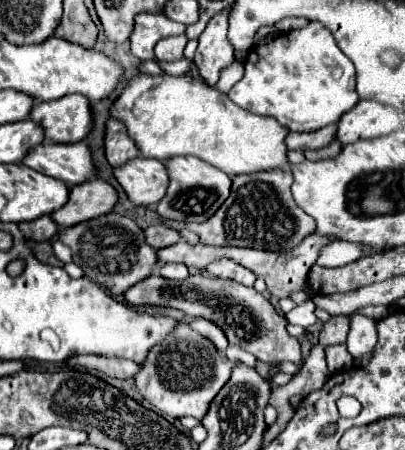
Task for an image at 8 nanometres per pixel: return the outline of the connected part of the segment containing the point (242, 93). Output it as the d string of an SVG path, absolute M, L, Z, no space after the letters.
M310 21L302 29L282 33L272 39L272 43L252 47L244 67L244 77L230 89L228 97L246 111L278 119L290 131L318 131L330 123L338 123L338 119L358 103L354 65L340 51L332 33L318 21Z

